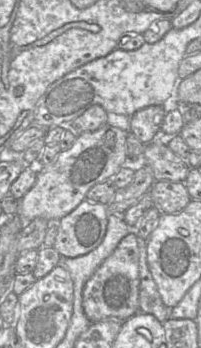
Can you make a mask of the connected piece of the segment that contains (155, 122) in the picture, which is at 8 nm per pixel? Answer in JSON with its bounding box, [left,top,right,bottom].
[130,93,177,143]

